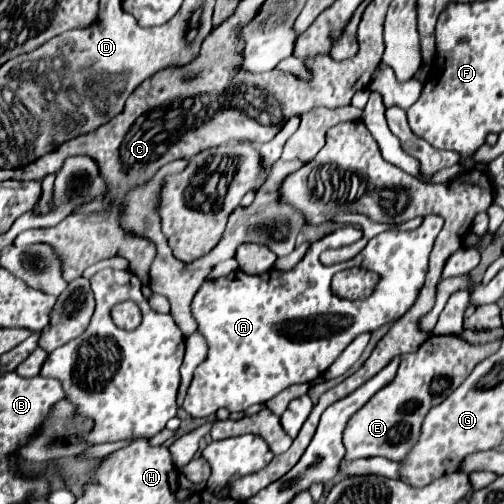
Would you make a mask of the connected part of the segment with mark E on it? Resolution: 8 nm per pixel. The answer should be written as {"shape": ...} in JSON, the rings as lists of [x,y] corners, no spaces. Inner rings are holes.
{"shape":[[[431,336],[419,346],[417,352],[403,354],[397,376],[349,420],[343,432],[343,444],[347,448],[345,460],[359,460],[369,456],[403,460],[409,448],[417,444],[427,412],[441,404],[481,360],[489,358],[497,350],[499,342],[471,346],[457,336]]]}

